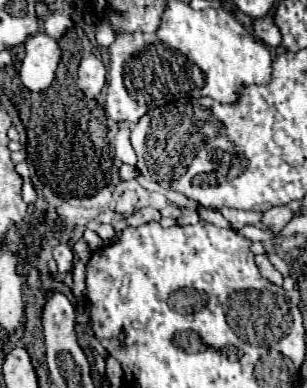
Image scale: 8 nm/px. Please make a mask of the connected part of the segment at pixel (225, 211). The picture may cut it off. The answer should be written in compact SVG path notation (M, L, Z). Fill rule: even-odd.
M222 208L222 210L219 210L227 220L230 220L230 224L232 224L234 230L240 230L246 224L260 226L260 222L262 222L262 212L244 212L244 210L231 208Z

